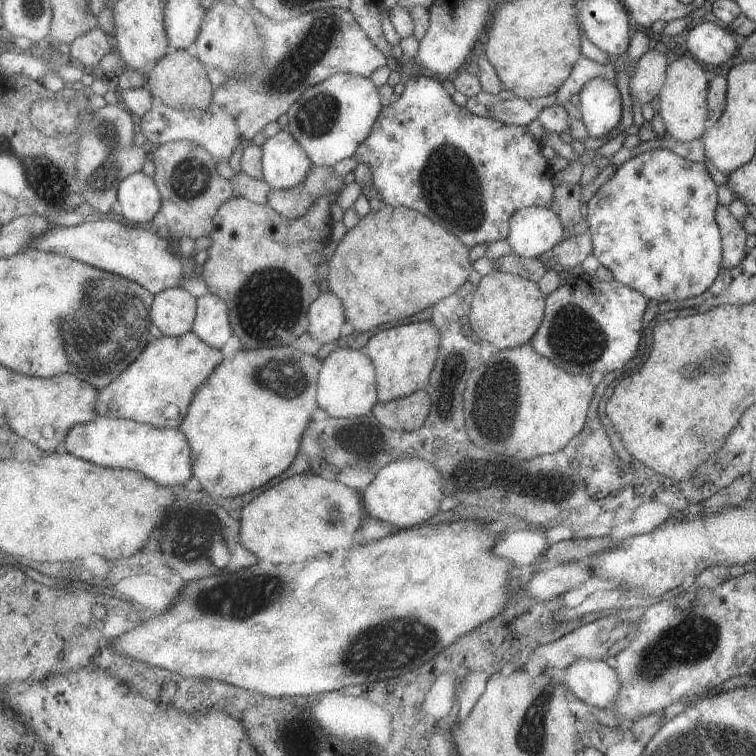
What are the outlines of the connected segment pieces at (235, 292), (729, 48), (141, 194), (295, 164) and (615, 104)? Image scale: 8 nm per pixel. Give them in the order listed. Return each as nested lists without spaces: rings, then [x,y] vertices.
[[[325,193],[313,201],[309,210],[296,219],[285,218],[271,205],[260,205],[248,198],[235,196],[225,201],[215,218],[212,230],[209,258],[203,265],[202,278],[209,285],[210,292],[228,302],[234,334],[249,350],[269,347],[295,346],[297,338],[308,332],[310,327],[309,309],[320,297],[321,284],[319,266],[323,262],[323,250],[331,240],[331,224],[334,216],[332,206],[337,193]]]
[[[705,21],[695,25],[686,37],[687,52],[705,65],[719,66],[735,59],[737,36],[719,22]]]
[[[139,171],[121,181],[118,200],[123,217],[137,224],[151,222],[162,210],[162,194],[153,176]]]
[[[281,130],[262,147],[264,179],[273,189],[292,189],[305,182],[314,162],[291,131]]]
[[[603,77],[589,79],[578,92],[576,102],[587,136],[607,135],[621,118],[621,96],[615,81]]]

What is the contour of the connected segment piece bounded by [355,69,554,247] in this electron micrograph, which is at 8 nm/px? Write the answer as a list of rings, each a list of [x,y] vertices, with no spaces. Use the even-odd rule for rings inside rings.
[[[419,69],[405,84],[403,93],[395,100],[393,104],[387,105],[381,111],[380,117],[376,120],[372,133],[367,137],[364,144],[357,149],[355,158],[358,164],[367,164],[372,173],[372,187],[377,191],[378,198],[383,204],[397,207],[409,207],[421,211],[425,216],[432,218],[435,222],[441,223],[441,226],[456,234],[465,244],[470,247],[477,244],[489,244],[496,240],[503,240],[509,234],[509,220],[516,210],[525,207],[542,206],[550,207],[554,200],[551,200],[551,167],[547,160],[541,156],[539,142],[527,132],[527,125],[506,125],[493,118],[485,118],[471,112],[466,106],[461,107],[451,100],[449,92],[443,86],[443,78],[431,75]]]

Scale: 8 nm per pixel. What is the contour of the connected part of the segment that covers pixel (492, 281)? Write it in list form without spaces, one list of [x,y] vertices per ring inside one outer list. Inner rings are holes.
[[[494,270],[481,278],[471,300],[471,310],[467,320],[471,328],[479,336],[479,340],[487,340],[497,349],[510,349],[529,343],[536,330],[543,322],[546,306],[546,296],[541,294],[536,283],[520,276]]]

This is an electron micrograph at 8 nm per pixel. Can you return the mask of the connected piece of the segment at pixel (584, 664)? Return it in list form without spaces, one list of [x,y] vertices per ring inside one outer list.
[[[576,660],[559,676],[581,702],[609,709],[620,691],[620,678],[604,661]]]

